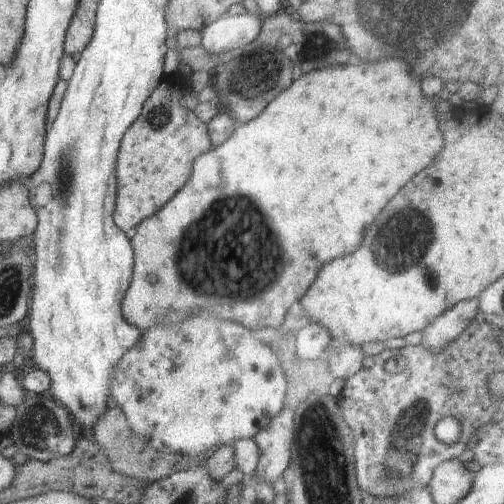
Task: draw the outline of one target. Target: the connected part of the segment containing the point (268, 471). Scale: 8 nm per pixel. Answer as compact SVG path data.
M284 408L253 438L260 454L253 478L273 484L282 476L292 458L292 436L294 410Z

